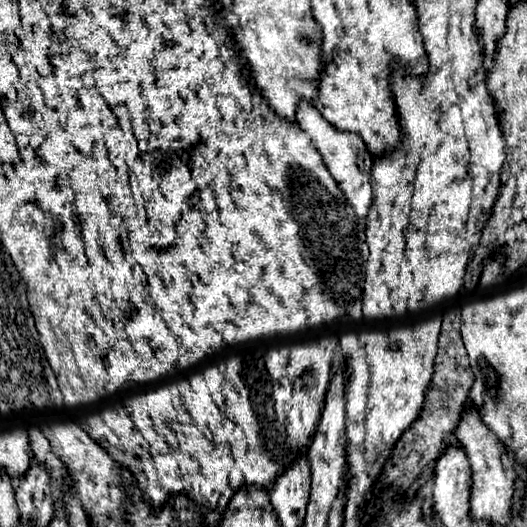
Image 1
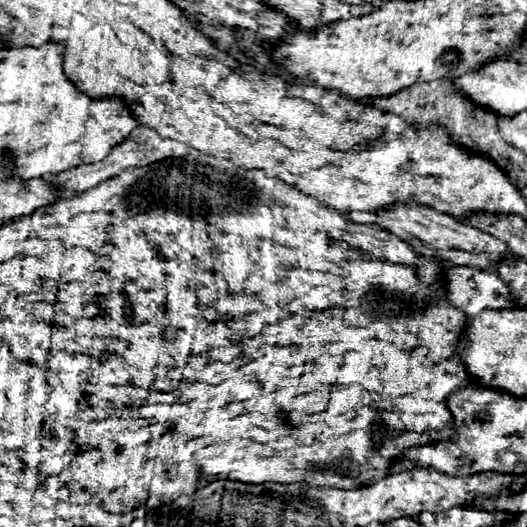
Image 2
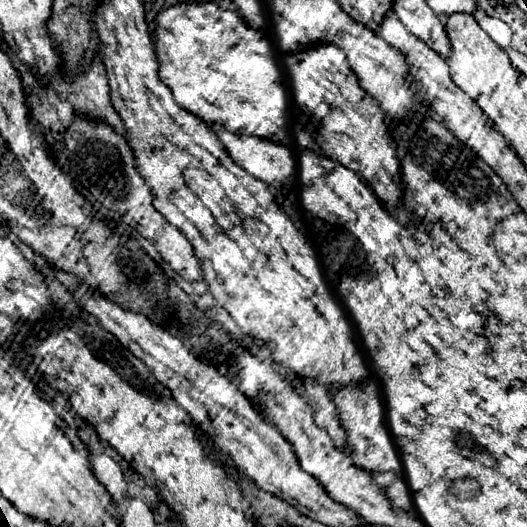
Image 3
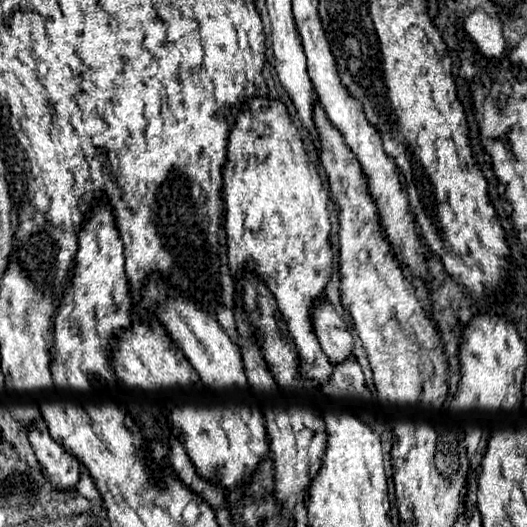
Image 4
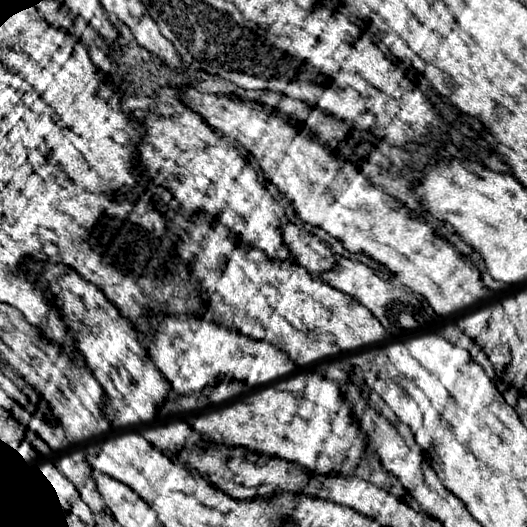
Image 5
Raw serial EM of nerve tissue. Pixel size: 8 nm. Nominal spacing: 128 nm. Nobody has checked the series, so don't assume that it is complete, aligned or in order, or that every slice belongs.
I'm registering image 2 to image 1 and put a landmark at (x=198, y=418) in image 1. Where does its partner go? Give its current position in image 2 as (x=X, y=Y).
(x=408, y=368)

